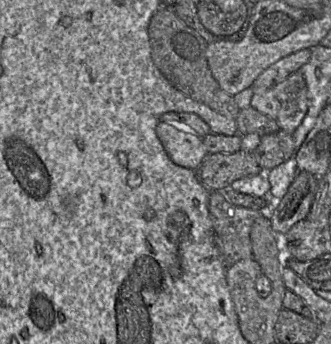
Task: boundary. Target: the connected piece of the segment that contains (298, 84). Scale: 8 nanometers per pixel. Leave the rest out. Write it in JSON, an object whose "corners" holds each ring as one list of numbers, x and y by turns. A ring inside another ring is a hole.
{"corners":[[294,73,272,88,255,91,250,107,273,119,280,130,293,134,309,108,305,78]]}

